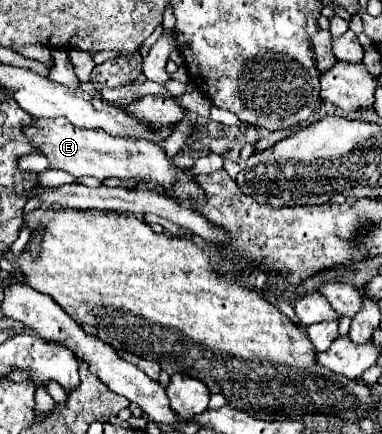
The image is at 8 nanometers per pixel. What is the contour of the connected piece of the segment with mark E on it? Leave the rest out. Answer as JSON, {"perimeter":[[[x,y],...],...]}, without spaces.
{"perimeter":[[[36,119],[36,123],[24,133],[30,137],[32,145],[48,157],[52,169],[62,169],[74,177],[96,177],[100,181],[108,177],[116,179],[136,179],[146,181],[150,189],[162,187],[168,197],[178,203],[200,203],[204,201],[204,191],[196,183],[196,177],[188,169],[176,167],[164,149],[152,141],[138,139],[120,139],[112,137],[100,129],[82,129],[68,123],[68,119]]]}

